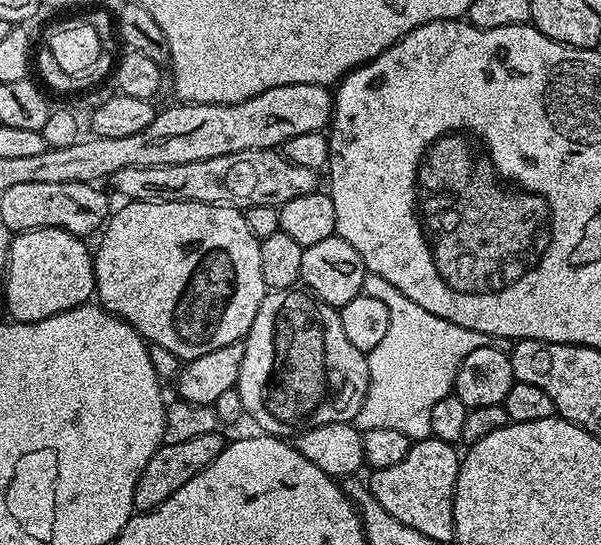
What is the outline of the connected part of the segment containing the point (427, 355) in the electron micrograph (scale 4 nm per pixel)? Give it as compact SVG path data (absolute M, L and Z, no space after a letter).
M368 274L363 279L362 295L377 298L389 306L389 331L385 338L373 346L371 352L366 353L367 358L367 393L363 399L361 410L353 421L356 428L363 432L369 430L397 430L408 436L412 442L426 440L431 436L431 423L429 414L433 414L433 406L441 402L441 398L452 395L457 378L457 370L465 358L465 354L473 354L473 350L486 348L489 338L484 332L469 330L465 326L457 326L445 318L437 318L429 310L421 310L413 298L405 298L397 286L389 286L385 278Z

